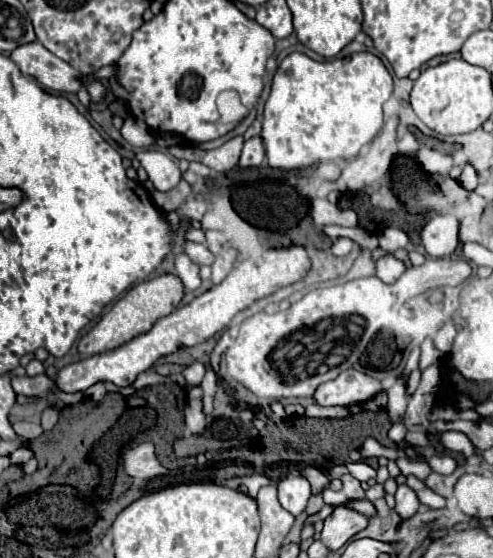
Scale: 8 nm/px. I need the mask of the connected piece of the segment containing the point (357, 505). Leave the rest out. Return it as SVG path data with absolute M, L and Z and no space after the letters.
M353 500L353 502L347 502L347 506L349 506L349 508L353 508L353 510L357 510L357 512L361 512L361 514L365 514L367 518L375 514L373 504L371 504L371 502L367 502L367 500Z

